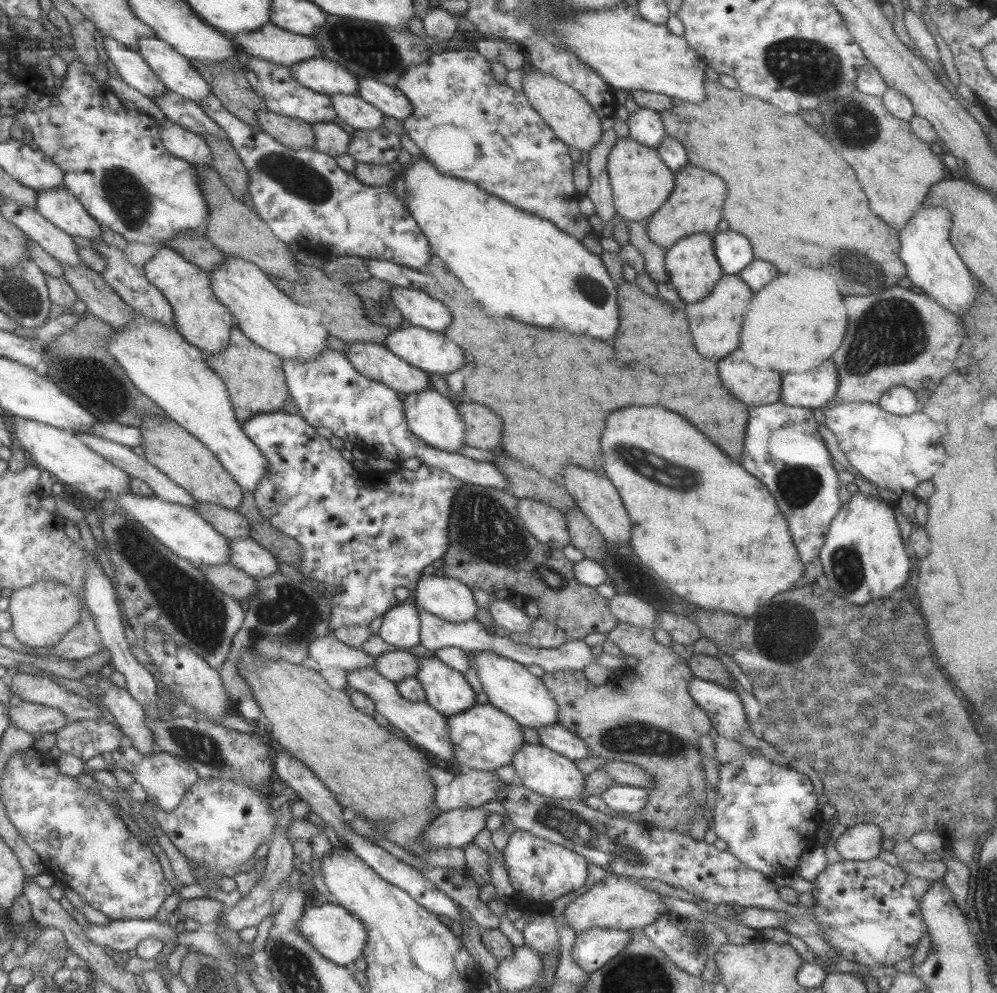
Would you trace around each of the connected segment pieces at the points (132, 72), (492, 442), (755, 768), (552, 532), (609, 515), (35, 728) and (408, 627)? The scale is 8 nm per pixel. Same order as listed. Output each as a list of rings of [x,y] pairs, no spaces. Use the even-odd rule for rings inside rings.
[[[103,36],[103,49],[108,57],[108,64],[131,89],[136,89],[149,98],[164,95],[167,91],[165,86],[159,82],[149,66],[143,61],[138,52],[128,49],[113,38]]]
[[[463,399],[456,403],[456,409],[464,422],[462,440],[465,445],[481,450],[499,449],[501,420],[491,410]]]
[[[749,751],[745,757],[723,763],[718,767],[719,782],[715,789],[713,802],[713,828],[716,838],[721,838],[727,844],[729,851],[747,868],[763,873],[768,878],[787,875],[795,870],[799,857],[816,842],[816,832],[823,823],[820,816],[817,796],[811,781],[801,772],[782,767],[763,758],[760,753],[750,757]]]
[[[520,498],[516,502],[523,527],[537,542],[561,550],[570,544],[565,516],[556,508],[532,498]]]
[[[565,465],[563,466],[561,483],[565,487],[567,494],[574,499],[578,509],[603,536],[605,542],[612,542],[617,546],[629,546],[629,538],[631,538],[629,516],[621,502],[617,489],[607,477],[599,476],[590,470],[583,470],[579,466]]]
[[[23,701],[8,707],[8,717],[10,724],[36,736],[56,732],[68,723],[62,712],[55,708]]]
[[[405,600],[382,614],[376,635],[395,647],[411,648],[419,644],[419,629],[418,610]]]

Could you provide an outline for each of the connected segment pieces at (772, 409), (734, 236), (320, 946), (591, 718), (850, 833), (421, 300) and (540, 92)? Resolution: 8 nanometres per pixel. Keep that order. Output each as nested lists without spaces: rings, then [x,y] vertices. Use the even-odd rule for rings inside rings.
[[[781,401],[761,406],[749,407],[748,419],[742,440],[742,451],[733,459],[739,463],[751,476],[758,478],[769,491],[769,494],[781,508],[791,540],[797,548],[797,554],[803,564],[803,579],[801,584],[815,583],[815,579],[822,573],[822,567],[817,558],[819,548],[823,547],[823,538],[827,534],[829,523],[833,521],[835,513],[842,505],[839,501],[839,480],[837,471],[831,465],[832,458],[825,447],[825,443],[817,431],[817,422],[813,418],[810,408],[787,406]]]
[[[727,229],[712,236],[715,258],[727,275],[737,275],[753,259],[751,243],[743,234]]]
[[[331,899],[330,904],[305,908],[296,922],[296,930],[323,958],[344,967],[361,954],[367,938],[364,926],[359,920]]]
[[[617,621],[616,625],[609,631],[604,633],[606,639],[613,641],[623,652],[624,655],[630,655],[637,658],[637,664],[632,667],[626,667],[626,670],[623,670],[623,674],[615,680],[615,690],[611,690],[611,686],[603,686],[591,684],[587,682],[587,679],[584,677],[582,671],[567,671],[567,670],[557,670],[551,673],[544,673],[540,676],[541,682],[545,685],[545,688],[549,691],[549,694],[553,697],[553,700],[556,702],[557,710],[557,720],[559,724],[563,725],[563,728],[570,730],[573,734],[578,735],[578,737],[586,744],[586,747],[590,750],[592,754],[604,758],[605,761],[621,761],[629,762],[635,764],[642,768],[647,774],[652,776],[653,784],[651,790],[648,790],[647,794],[647,804],[643,806],[643,809],[640,810],[639,816],[643,818],[643,822],[647,823],[653,828],[661,828],[663,830],[677,831],[679,834],[690,834],[692,827],[693,817],[696,813],[696,810],[693,809],[693,806],[703,803],[705,801],[705,773],[703,773],[703,760],[701,755],[699,755],[699,749],[697,747],[697,739],[703,734],[712,734],[712,726],[710,725],[710,720],[707,718],[707,713],[699,708],[694,702],[693,699],[689,696],[688,693],[688,682],[692,676],[689,667],[687,667],[687,660],[685,655],[678,656],[677,653],[671,651],[667,646],[657,643],[653,639],[653,630],[645,627],[633,626],[621,621]]]
[[[861,823],[846,827],[834,841],[834,848],[841,860],[864,861],[877,857],[882,850],[882,832],[873,823]]]
[[[392,285],[389,296],[395,308],[400,310],[402,319],[409,321],[410,325],[443,333],[451,322],[449,309],[419,289]]]
[[[531,70],[523,76],[521,88],[531,108],[539,114],[553,134],[568,147],[577,148],[584,155],[600,139],[602,131],[599,117],[595,115],[583,96],[569,85],[558,82],[555,78],[541,74],[537,70]]]

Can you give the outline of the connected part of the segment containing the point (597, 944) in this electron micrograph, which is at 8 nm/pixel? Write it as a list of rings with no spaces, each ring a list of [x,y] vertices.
[[[591,928],[576,934],[572,959],[587,973],[603,967],[630,941],[627,930]]]

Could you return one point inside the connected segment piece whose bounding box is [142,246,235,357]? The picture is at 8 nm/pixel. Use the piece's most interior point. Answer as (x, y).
(203, 322)

